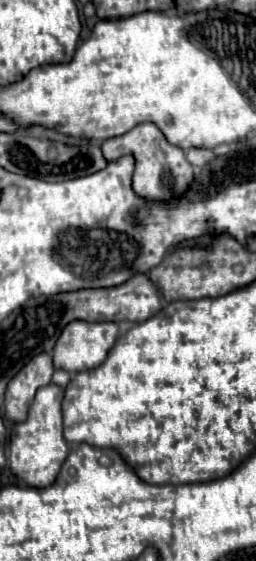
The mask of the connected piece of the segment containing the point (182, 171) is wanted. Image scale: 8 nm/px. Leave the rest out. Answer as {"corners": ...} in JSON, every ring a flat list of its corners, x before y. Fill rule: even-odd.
{"corners":[[144,122,134,126,130,132,116,136,116,138,108,138,100,144,104,158,108,162,118,160,124,154,134,156,136,160,136,170,134,170,134,180,132,180,132,188,136,192,136,196,144,198,144,200,172,200,172,198,180,198,186,190,188,184,192,184,194,180,194,168,192,164,188,164,186,154,178,148,172,146,164,134,160,132,160,128,152,122]]}

